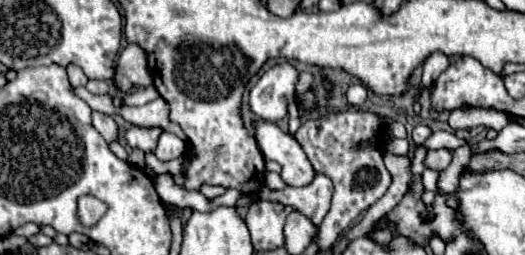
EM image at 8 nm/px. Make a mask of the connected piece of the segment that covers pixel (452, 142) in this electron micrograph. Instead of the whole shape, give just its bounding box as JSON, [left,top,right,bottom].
[422,132,466,150]

